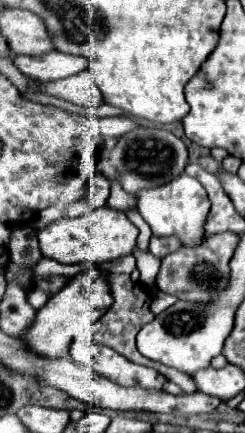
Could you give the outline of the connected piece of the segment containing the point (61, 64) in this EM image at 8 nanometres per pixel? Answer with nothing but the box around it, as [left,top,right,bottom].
[16,50,88,82]

